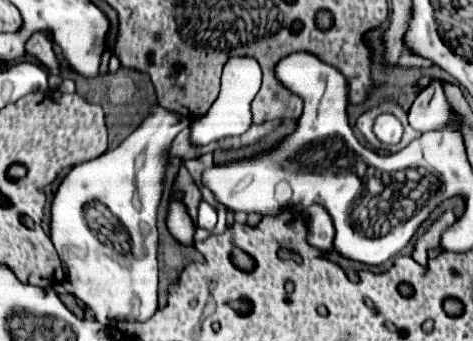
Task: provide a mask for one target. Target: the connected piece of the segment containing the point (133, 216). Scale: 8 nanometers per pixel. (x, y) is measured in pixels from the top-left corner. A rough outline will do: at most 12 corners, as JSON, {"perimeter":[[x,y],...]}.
{"perimeter":[[154,104],[52,200],[62,286],[158,310],[156,216],[188,118]]}

